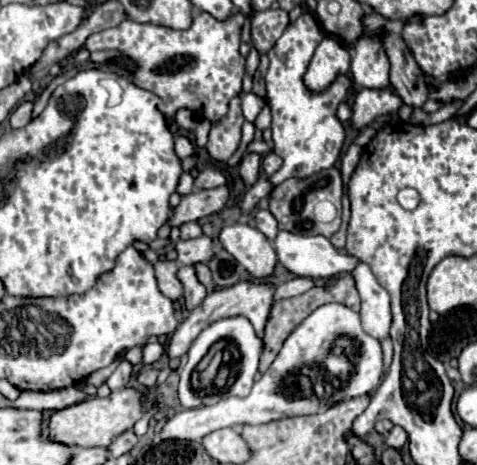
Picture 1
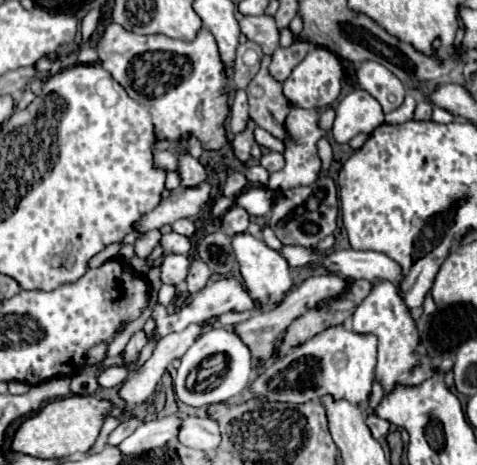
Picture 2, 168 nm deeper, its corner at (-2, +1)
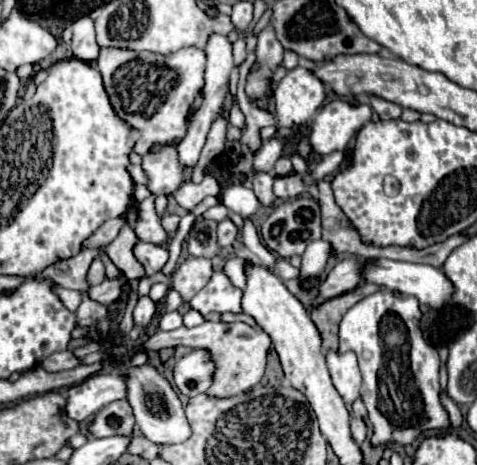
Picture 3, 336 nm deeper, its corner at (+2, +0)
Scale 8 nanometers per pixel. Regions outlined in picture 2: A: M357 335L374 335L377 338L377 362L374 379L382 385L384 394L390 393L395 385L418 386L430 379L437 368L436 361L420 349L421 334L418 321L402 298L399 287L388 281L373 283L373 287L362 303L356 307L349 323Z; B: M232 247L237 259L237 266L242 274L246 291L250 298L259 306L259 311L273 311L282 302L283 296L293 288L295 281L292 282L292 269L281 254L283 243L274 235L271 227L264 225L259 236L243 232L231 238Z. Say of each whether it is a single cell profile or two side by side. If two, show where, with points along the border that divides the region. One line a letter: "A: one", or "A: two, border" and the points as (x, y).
A: one
B: two, border (259, 235), (271, 248), (280, 252)

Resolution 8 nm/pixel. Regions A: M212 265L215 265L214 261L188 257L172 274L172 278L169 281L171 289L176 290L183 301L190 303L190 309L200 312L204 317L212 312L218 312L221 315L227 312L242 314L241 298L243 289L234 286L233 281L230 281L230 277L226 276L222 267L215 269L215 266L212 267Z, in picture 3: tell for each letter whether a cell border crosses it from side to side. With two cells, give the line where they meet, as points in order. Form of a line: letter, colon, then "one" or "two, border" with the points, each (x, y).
A: two, border (215, 269), (207, 282), (189, 301)

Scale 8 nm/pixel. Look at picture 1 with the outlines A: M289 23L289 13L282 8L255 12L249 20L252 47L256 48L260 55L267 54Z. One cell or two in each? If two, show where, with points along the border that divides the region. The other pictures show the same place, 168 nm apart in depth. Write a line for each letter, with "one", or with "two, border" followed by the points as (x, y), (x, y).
A: one

